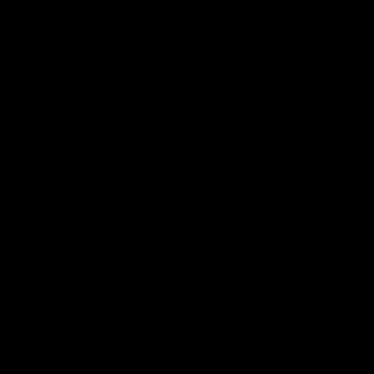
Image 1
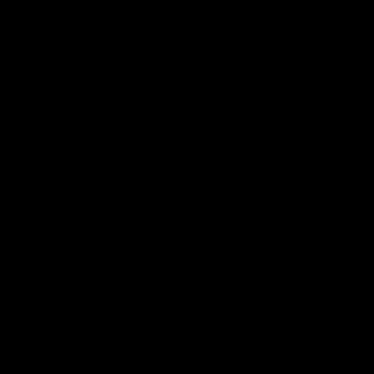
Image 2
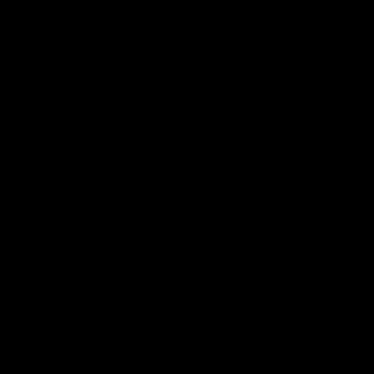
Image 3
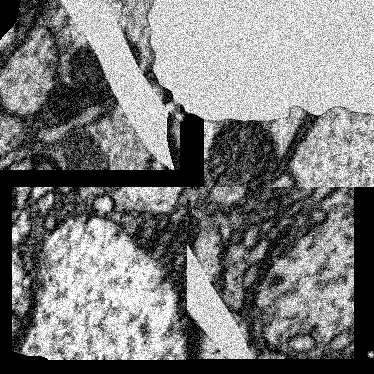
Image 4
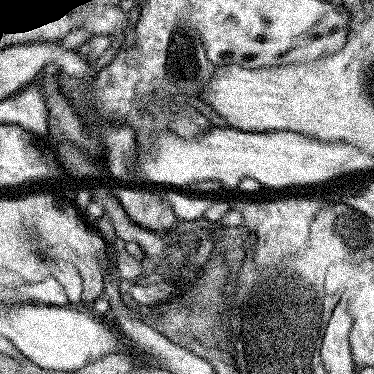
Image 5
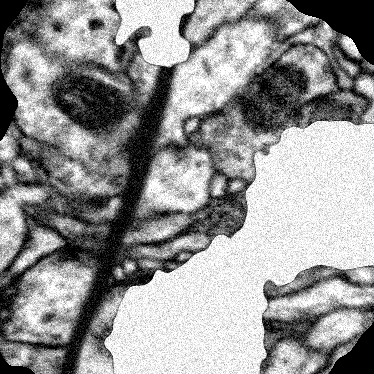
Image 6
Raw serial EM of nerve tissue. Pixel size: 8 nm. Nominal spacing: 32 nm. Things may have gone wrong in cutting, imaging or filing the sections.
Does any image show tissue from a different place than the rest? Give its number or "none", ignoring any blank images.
4

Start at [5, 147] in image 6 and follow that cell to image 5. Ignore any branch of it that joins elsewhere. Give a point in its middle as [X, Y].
[104, 21]

